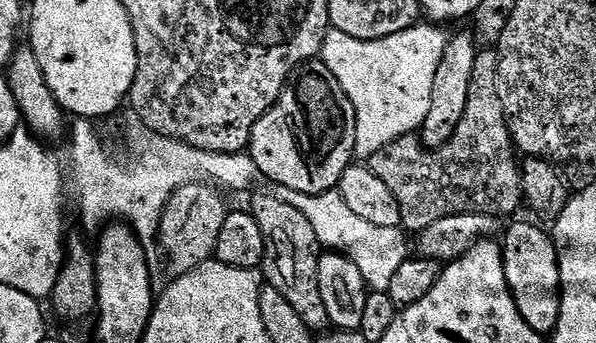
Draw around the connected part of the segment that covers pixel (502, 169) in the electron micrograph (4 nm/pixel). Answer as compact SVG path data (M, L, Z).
M498 49L479 50L477 60L473 64L473 76L469 80L469 100L465 104L465 116L461 116L457 132L453 132L453 136L444 146L429 150L415 134L406 134L403 138L393 140L393 144L385 144L381 152L373 152L369 159L373 176L377 176L387 185L389 192L393 192L397 200L397 208L401 208L404 231L418 232L429 228L429 224L437 224L437 220L445 220L445 216L462 214L492 214L494 218L507 220L515 216L510 214L517 213L519 206L521 210L524 205L523 185L519 175L520 163L517 161L517 151L512 143L511 133L507 131L501 100L497 96L498 63Z

